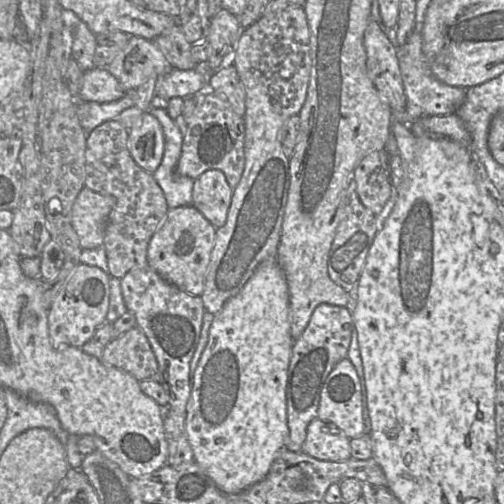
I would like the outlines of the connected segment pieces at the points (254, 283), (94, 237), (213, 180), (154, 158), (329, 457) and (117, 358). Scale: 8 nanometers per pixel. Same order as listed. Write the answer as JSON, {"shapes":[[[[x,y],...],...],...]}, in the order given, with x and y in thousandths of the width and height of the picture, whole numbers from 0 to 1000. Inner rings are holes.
{"shapes":[[[[542,512],[518,522],[486,567],[458,591],[438,619],[425,629],[415,651],[413,679],[399,702],[389,730],[379,742],[379,786],[367,815],[367,847],[375,881],[383,893],[385,919],[421,950],[437,974],[448,980],[472,980],[520,954],[532,942],[554,895],[565,891],[563,885],[571,863],[567,768],[577,690],[581,685],[571,633],[571,591],[569,562],[562,538],[548,514]]],[[[167,371],[143,411],[143,446],[165,494],[204,488],[206,454],[230,399]]],[[[413,337],[385,357],[381,409],[433,454],[448,442],[460,387],[444,343]]],[[[296,222],[278,230],[256,260],[252,290],[270,325],[304,345],[321,321],[327,272],[317,242]]],[[[631,829],[611,843],[599,893],[641,915],[675,917],[696,909],[694,869]]],[[[274,647],[220,675],[204,694],[200,716],[212,726],[244,734],[272,756],[321,760],[308,702]]]]}

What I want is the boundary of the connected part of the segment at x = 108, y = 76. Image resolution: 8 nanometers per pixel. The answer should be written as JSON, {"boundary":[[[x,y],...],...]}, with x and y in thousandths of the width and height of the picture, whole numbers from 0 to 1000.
{"boundary":[[[187,133],[161,157],[157,192],[163,200],[218,204],[246,192],[250,183],[232,157],[212,139]]]}

